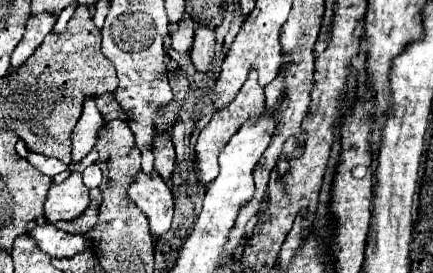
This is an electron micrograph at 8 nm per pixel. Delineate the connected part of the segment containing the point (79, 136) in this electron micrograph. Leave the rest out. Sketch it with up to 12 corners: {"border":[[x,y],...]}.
{"border":[[86,97],[72,131],[72,161],[90,153],[104,119]]}

